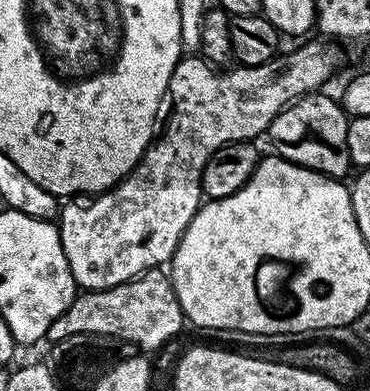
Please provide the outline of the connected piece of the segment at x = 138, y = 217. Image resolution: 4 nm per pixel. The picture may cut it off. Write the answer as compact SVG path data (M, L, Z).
M320 41L320 42L324 42L324 43L304 43L301 45L300 48L297 49L297 51L290 52L288 56L286 56L287 54L285 54L283 56L283 59L285 58L284 71L272 71L273 69L265 69L263 67L241 67L239 65L233 66L234 68L233 71L224 71L228 69L221 69L219 66L209 63L208 60L203 57L182 57L176 63L176 68L174 69L174 73L172 74L172 76L170 77L170 81L168 82L167 98L170 100L170 103L172 99L172 112L170 112L168 115L168 128L165 129L164 136L162 136L161 139L160 139L160 136L153 138L152 142L149 143L148 148L146 148L144 151L143 159L141 159L140 162L137 163L136 166L133 167L132 170L129 171L128 174L125 175L124 178L121 179L120 182L117 183L115 187L107 191L99 192L99 194L97 194L95 198L93 198L93 199L96 199L93 201L93 203L88 203L85 205L85 207L83 207L82 204L76 203L80 201L68 201L68 202L65 202L65 203L68 203L65 205L65 207L63 204L63 206L59 208L58 216L60 215L60 219L58 218L58 226L60 229L60 240L62 241L62 253L66 253L66 261L70 265L70 273L74 277L74 281L76 282L77 288L83 289L84 291L105 291L106 289L110 289L114 285L122 285L126 281L135 279L137 275L143 275L144 272L146 271L163 268L165 264L167 264L169 260L171 260L172 254L176 252L176 247L180 243L180 238L183 237L184 235L184 230L190 225L190 221L196 216L196 210L198 210L199 207L202 206L202 192L200 190L200 186L202 185L202 169L206 169L206 161L210 161L210 157L214 157L214 153L218 153L218 149L222 149L227 143L243 143L245 141L255 140L257 138L255 135L263 136L265 132L267 132L268 126L271 125L272 122L274 121L274 117L278 117L278 113L282 113L283 111L285 111L286 108L290 104L292 104L293 101L295 101L295 99L301 99L303 95L310 95L310 94L319 92L321 88L323 88L320 86L322 86L323 83L326 82L327 79L330 78L331 75L335 73L336 66L338 66L340 63L340 51L338 48L336 48L339 46L337 46L337 44L332 41Z

